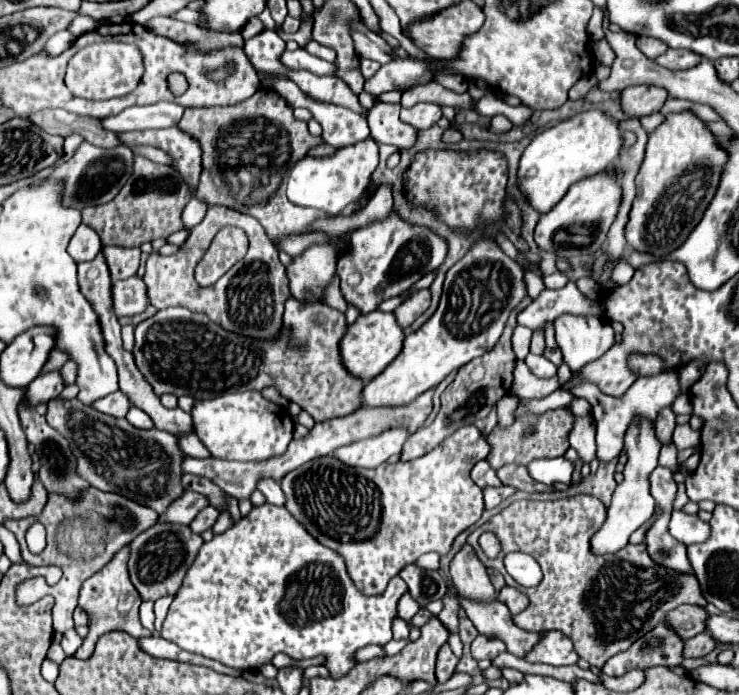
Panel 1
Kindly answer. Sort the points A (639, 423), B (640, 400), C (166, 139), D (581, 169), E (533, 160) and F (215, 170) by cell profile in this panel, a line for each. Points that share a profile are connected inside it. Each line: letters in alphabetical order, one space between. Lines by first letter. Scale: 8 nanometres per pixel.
A
B
C
D E
F

